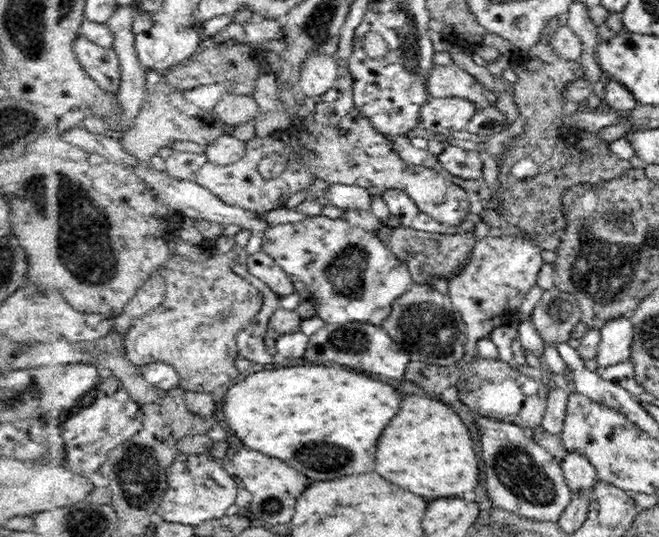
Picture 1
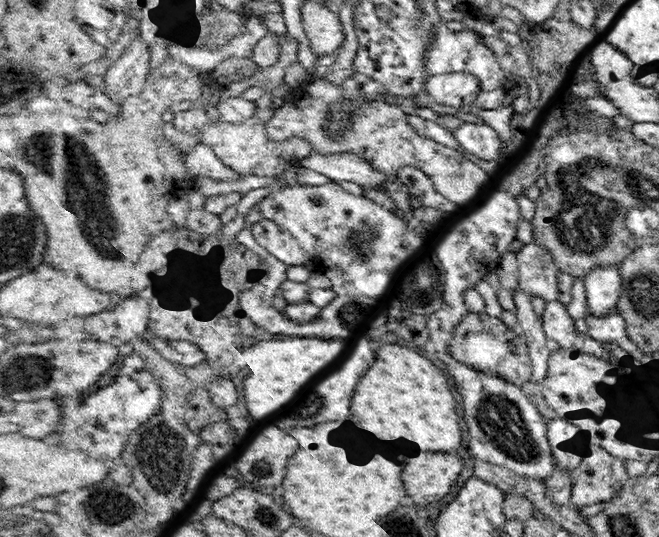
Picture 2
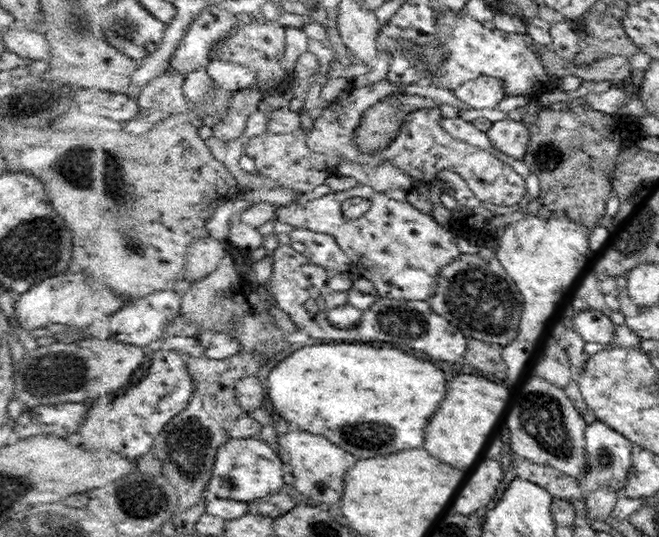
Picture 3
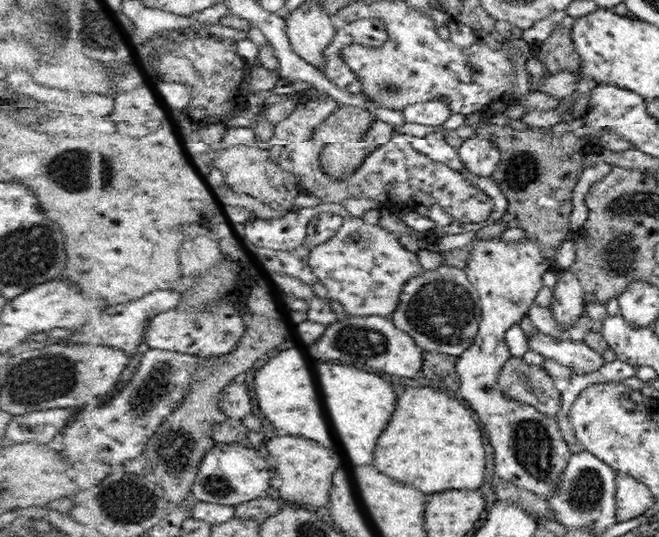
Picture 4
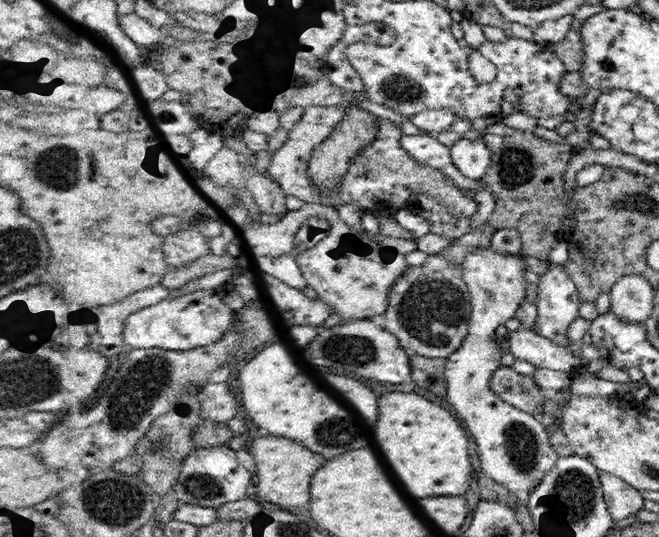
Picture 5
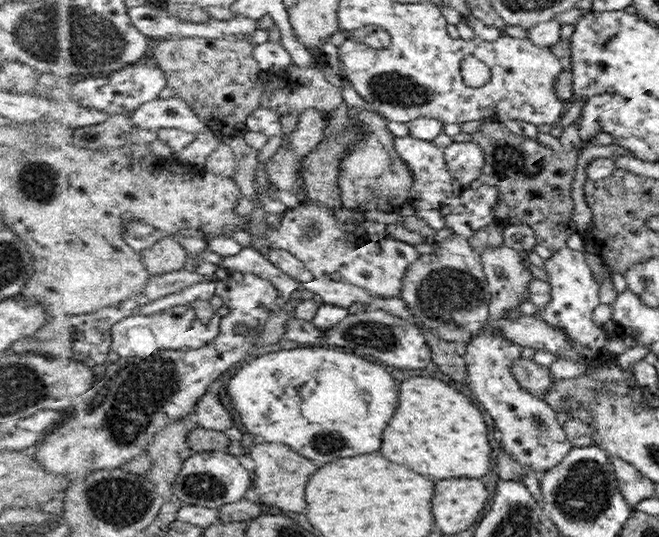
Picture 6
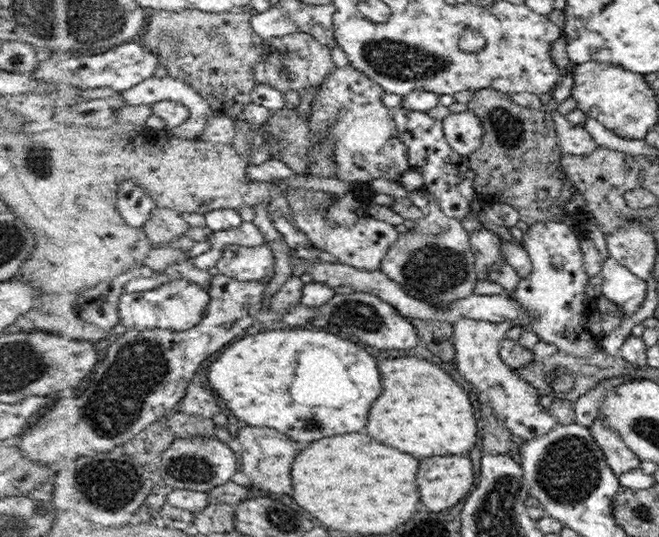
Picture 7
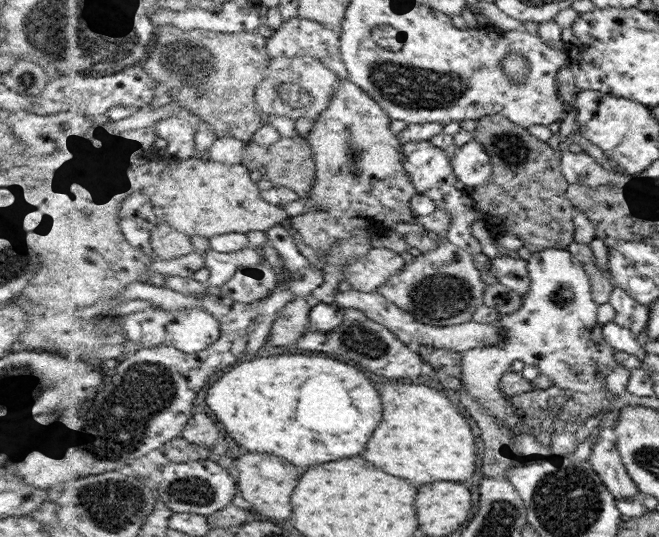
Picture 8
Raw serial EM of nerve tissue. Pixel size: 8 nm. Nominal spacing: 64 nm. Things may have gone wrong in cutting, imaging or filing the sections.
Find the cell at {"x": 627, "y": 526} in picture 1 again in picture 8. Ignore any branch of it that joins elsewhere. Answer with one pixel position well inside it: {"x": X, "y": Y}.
{"x": 604, "y": 458}

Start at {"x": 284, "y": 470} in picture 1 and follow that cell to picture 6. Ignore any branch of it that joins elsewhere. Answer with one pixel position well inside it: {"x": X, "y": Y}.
{"x": 282, "y": 476}

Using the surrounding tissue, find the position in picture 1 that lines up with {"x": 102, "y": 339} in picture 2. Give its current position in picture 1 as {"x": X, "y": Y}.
{"x": 83, "y": 362}

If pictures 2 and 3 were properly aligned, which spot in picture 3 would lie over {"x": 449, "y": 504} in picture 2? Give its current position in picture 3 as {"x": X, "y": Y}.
{"x": 496, "y": 509}

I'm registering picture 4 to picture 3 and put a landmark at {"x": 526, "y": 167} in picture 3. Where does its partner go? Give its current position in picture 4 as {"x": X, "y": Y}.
{"x": 498, "y": 183}

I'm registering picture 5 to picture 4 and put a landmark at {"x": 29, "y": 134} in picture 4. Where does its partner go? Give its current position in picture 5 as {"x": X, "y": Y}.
{"x": 18, "y": 130}

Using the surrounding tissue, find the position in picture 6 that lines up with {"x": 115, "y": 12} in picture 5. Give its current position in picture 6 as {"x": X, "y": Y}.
{"x": 119, "y": 5}

